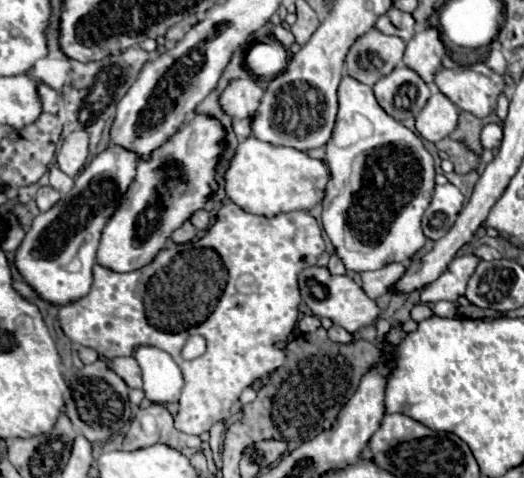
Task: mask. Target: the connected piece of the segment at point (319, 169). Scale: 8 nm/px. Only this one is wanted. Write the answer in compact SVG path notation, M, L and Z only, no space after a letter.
M256 138L240 142L226 170L226 194L232 202L250 214L274 218L288 212L310 212L326 196L326 184L332 178L324 160L310 158L296 148L278 148Z

